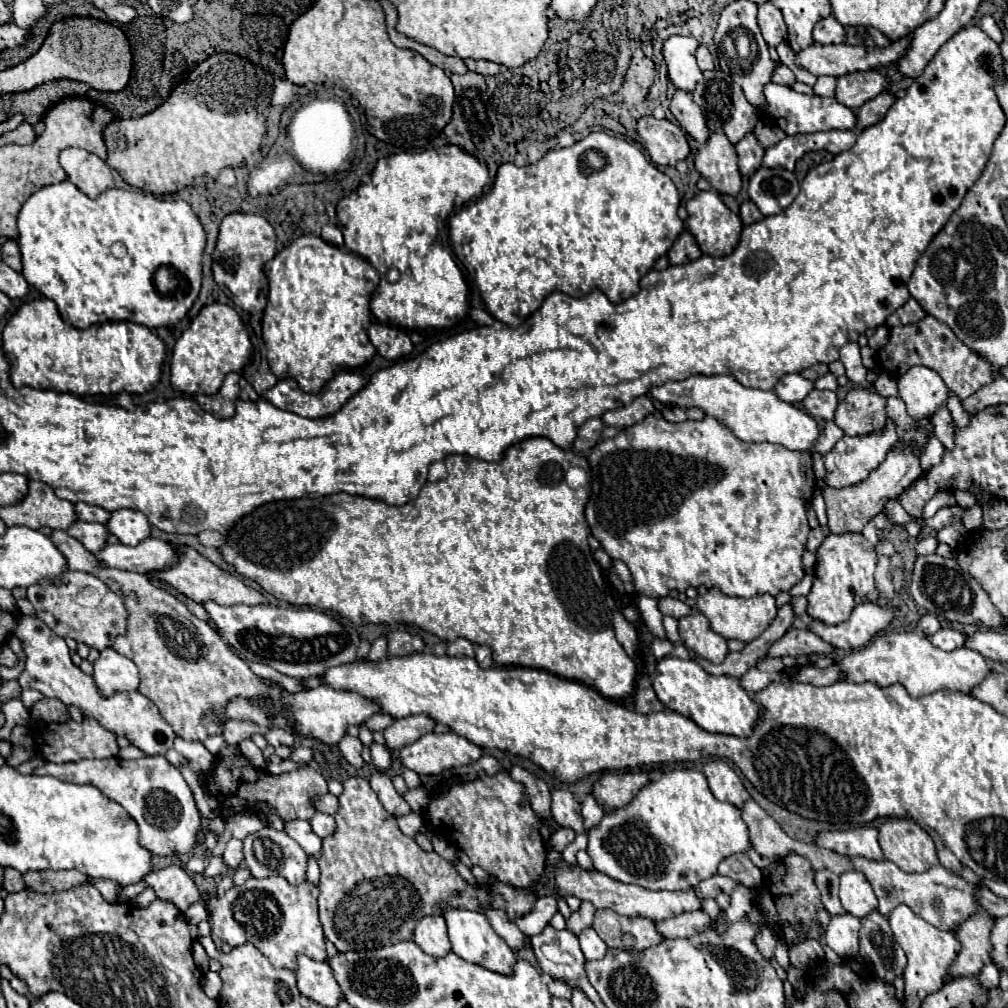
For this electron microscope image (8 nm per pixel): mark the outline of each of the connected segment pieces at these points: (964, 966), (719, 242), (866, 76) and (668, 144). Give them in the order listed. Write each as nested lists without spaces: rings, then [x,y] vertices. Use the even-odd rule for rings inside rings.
[[[976,910],[972,918],[956,926],[954,934],[956,940],[962,944],[962,948],[960,954],[956,956],[956,962],[952,962],[952,966],[948,968],[948,982],[954,978],[976,976],[986,964],[992,962],[988,954],[992,952],[990,932],[994,922],[996,918],[992,918],[990,914],[984,914],[984,910]]]
[[[716,190],[698,192],[692,200],[688,200],[686,210],[688,210],[688,230],[694,234],[698,246],[702,248],[704,254],[708,254],[708,256],[726,256],[738,246],[740,234],[742,234],[740,216],[734,214],[722,202],[722,198],[720,198],[720,194]]]
[[[876,70],[852,72],[838,78],[836,100],[848,108],[858,110],[864,102],[876,98],[888,86],[886,76]]]
[[[654,116],[640,118],[638,136],[652,162],[658,166],[676,166],[676,162],[686,160],[690,154],[686,134],[678,124],[668,120],[658,120]]]

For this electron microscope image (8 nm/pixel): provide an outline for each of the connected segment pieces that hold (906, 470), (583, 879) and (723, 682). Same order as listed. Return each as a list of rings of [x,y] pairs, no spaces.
[[[910,448],[904,450],[890,450],[886,460],[872,470],[872,474],[854,486],[848,488],[824,488],[824,500],[828,510],[828,528],[832,534],[844,534],[844,532],[862,532],[864,526],[884,510],[884,502],[888,498],[894,498],[902,494],[914,480],[922,476],[922,468],[916,456],[912,456]]]
[[[566,862],[558,864],[554,886],[562,894],[574,894],[580,900],[592,902],[596,908],[610,908],[618,914],[624,916],[646,916],[650,920],[664,920],[664,918],[674,918],[676,914],[690,912],[690,910],[700,910],[702,908],[702,898],[696,898],[696,890],[680,890],[680,892],[668,892],[668,890],[644,890],[642,886],[636,884],[622,884],[622,882],[612,882],[612,878],[600,874],[598,870],[586,872],[582,868],[570,868]]]
[[[664,656],[656,662],[656,672],[652,688],[658,700],[668,708],[686,718],[692,718],[706,732],[732,734],[732,736],[750,736],[758,720],[758,706],[742,690],[740,682],[730,676],[712,676],[702,670],[694,660],[680,660],[676,656]]]

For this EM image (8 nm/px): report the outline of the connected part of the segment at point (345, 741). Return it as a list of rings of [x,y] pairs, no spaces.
[[[344,734],[344,738],[338,742],[338,748],[340,748],[342,756],[344,756],[352,766],[360,768],[360,766],[364,764],[364,760],[362,760],[362,756],[360,756],[360,754],[362,754],[364,744],[360,742],[360,738],[358,738],[358,736]]]

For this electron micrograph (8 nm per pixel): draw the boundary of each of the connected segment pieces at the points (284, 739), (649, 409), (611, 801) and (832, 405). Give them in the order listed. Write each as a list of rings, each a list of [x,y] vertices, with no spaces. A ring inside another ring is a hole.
[[[272,728],[268,734],[266,734],[266,740],[276,748],[276,746],[288,746],[288,748],[294,748],[294,736],[290,732],[284,732],[280,728]]]
[[[642,396],[642,398],[636,398],[630,406],[622,406],[618,410],[612,410],[612,412],[606,412],[602,416],[602,422],[608,424],[608,426],[618,426],[618,428],[626,428],[626,426],[632,426],[636,422],[642,422],[646,416],[654,414],[654,404],[650,400],[650,396]]]
[[[606,772],[592,788],[594,800],[608,810],[624,808],[638,794],[642,786],[648,784],[646,772]]]
[[[812,390],[804,398],[802,404],[804,404],[808,414],[820,416],[824,420],[832,420],[834,418],[834,410],[838,406],[838,396],[836,396],[836,392],[830,392],[830,390]]]

